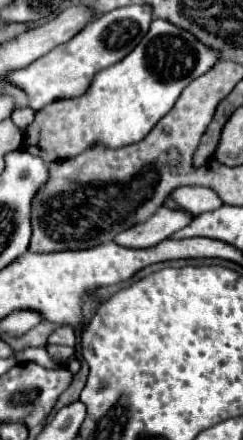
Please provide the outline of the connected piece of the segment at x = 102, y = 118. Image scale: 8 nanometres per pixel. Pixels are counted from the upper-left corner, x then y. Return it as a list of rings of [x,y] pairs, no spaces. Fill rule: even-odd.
[[[156,18],[142,42],[124,60],[96,74],[86,94],[58,100],[38,110],[24,134],[24,148],[34,156],[46,158],[46,162],[56,162],[74,158],[94,144],[106,144],[108,148],[136,144],[174,108],[186,84],[206,74],[218,60],[218,50],[202,46],[194,34]]]

